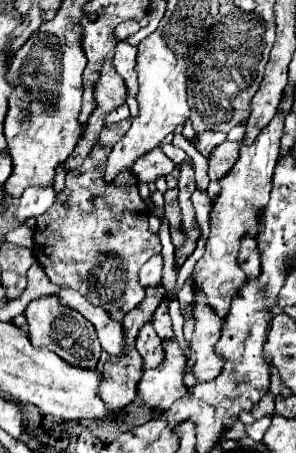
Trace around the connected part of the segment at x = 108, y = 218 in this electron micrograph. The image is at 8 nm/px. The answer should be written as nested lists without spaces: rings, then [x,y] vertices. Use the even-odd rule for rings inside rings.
[[[97,145],[79,169],[67,171],[65,189],[57,193],[55,205],[37,217],[33,255],[53,283],[77,289],[115,321],[123,321],[145,297],[137,275],[141,265],[161,251],[161,243],[149,233],[149,207],[139,195],[133,171],[121,171],[113,183],[101,177],[107,155],[109,147]],[[99,267],[107,269],[107,277],[93,275]]]

